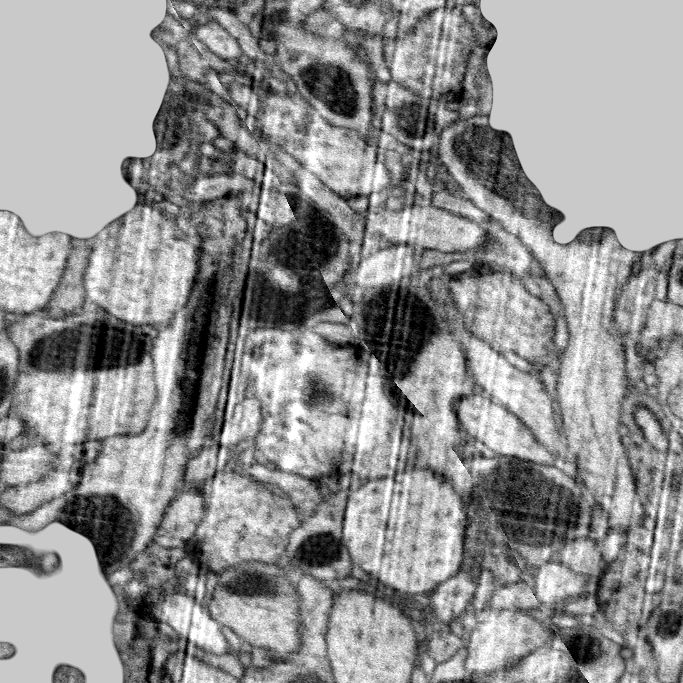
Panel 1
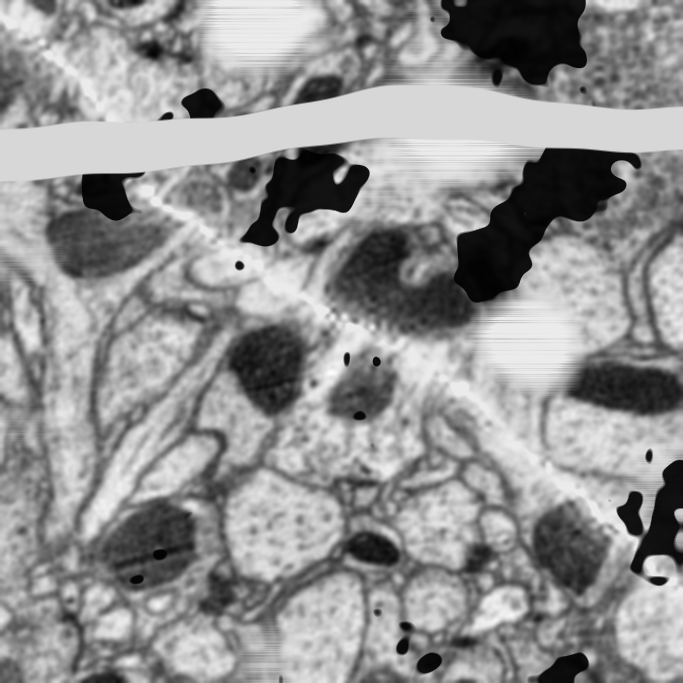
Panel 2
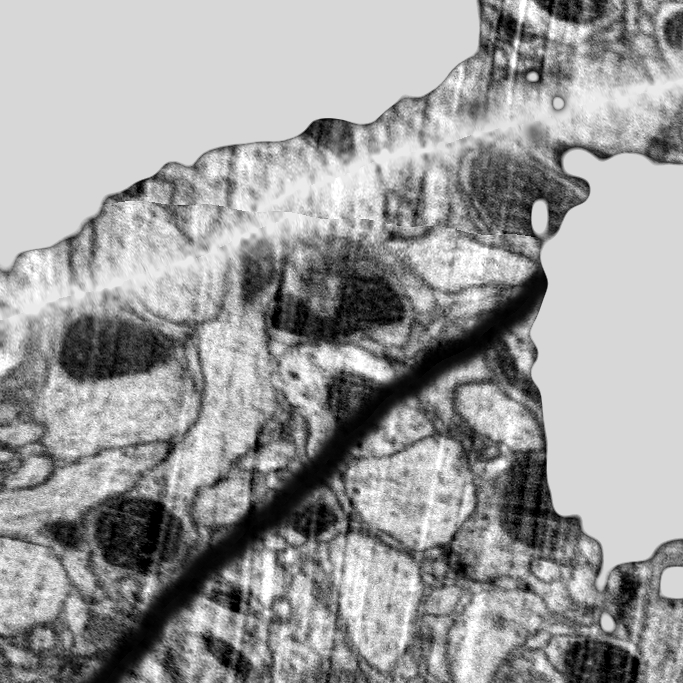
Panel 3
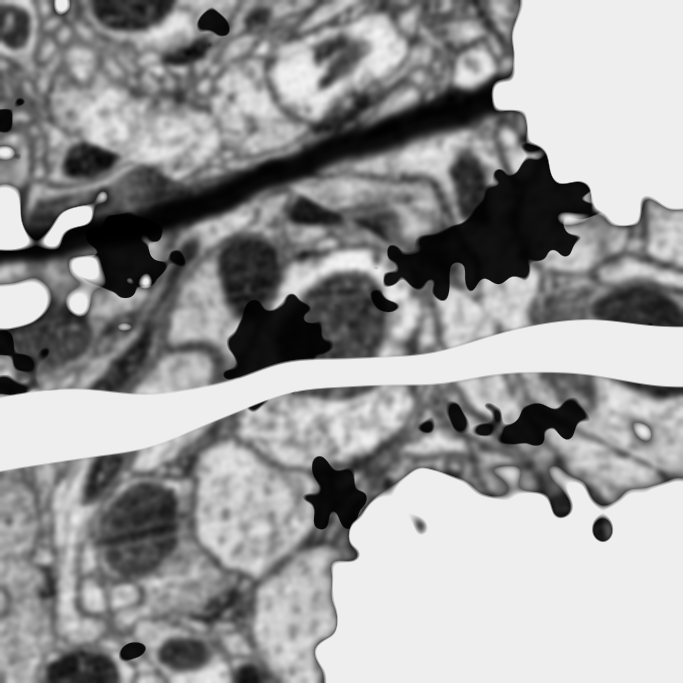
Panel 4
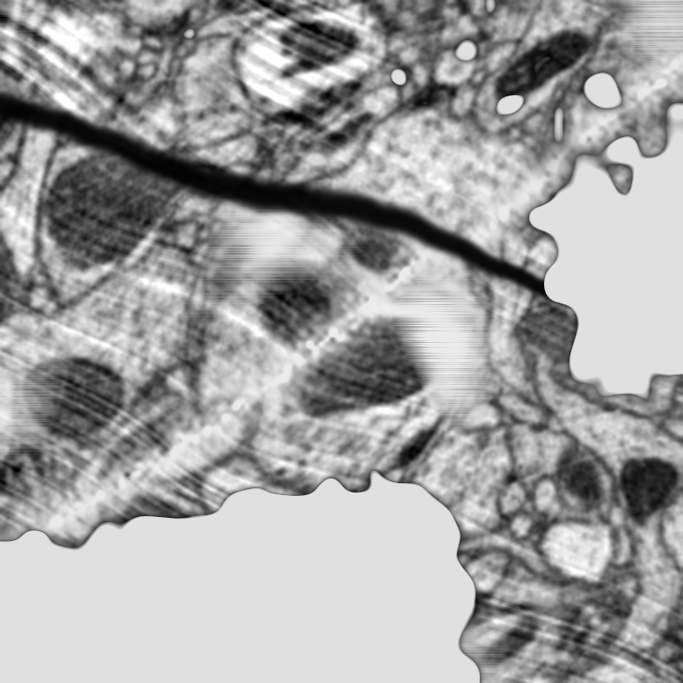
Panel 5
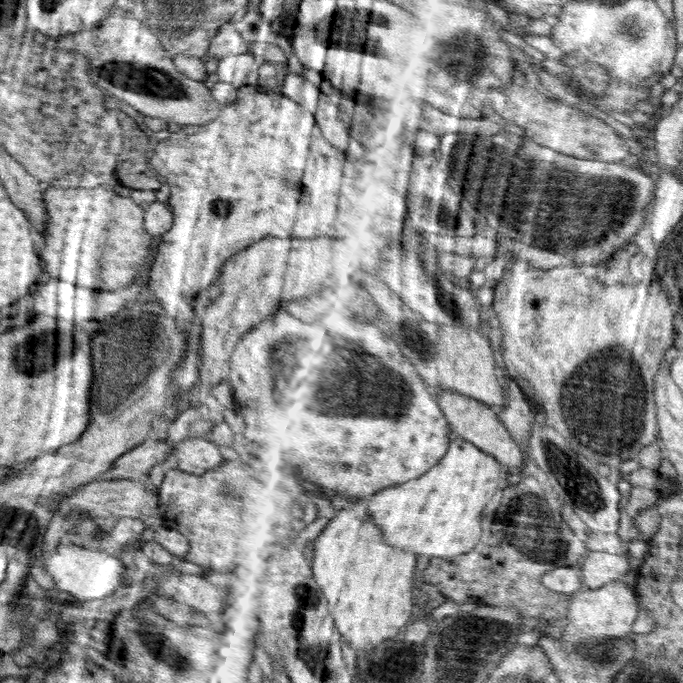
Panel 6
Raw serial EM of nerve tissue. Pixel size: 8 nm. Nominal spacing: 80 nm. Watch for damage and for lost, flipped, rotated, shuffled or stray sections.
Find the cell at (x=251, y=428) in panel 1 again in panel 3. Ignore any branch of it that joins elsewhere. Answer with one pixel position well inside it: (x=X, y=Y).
(x=271, y=458)

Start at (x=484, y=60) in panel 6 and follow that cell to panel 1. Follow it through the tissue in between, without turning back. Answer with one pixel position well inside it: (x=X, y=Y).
(x=433, y=61)

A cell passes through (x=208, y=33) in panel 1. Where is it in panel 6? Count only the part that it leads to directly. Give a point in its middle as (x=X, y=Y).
(x=240, y=71)

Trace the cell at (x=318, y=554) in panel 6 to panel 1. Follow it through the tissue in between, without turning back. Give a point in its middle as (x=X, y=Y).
(x=372, y=649)

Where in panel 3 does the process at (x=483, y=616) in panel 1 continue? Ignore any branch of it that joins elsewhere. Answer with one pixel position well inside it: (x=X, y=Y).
(x=496, y=621)

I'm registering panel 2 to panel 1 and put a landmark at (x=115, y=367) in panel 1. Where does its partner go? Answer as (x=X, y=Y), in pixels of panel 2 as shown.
(x=590, y=399)

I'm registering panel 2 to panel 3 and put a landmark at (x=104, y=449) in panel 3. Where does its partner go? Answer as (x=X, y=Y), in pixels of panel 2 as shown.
(x=624, y=482)

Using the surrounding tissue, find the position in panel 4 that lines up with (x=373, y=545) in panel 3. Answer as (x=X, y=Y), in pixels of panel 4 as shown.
(x=302, y=574)

